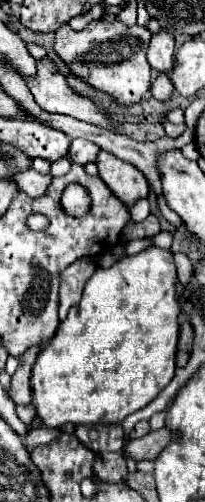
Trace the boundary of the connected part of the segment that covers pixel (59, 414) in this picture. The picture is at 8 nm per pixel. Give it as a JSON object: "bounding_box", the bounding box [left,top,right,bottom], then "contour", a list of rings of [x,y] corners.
{"bounding_box":[32,246,178,428],"contour":[[[152,246],[136,256],[122,258],[112,268],[98,268],[86,282],[80,304],[70,308],[68,318],[60,322],[58,334],[40,350],[32,368],[32,404],[44,426],[60,428],[64,424],[118,424],[128,414],[150,404],[160,390],[174,378],[178,344],[178,302],[176,302],[176,266],[170,250]]]}

